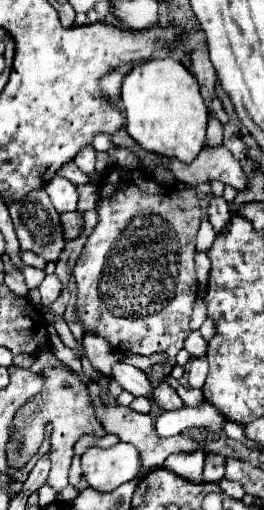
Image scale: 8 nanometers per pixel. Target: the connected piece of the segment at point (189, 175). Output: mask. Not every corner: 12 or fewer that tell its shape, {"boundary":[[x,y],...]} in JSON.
{"boundary":[[203,147],[169,169],[187,185],[223,181],[247,189],[247,175],[225,147]]}

